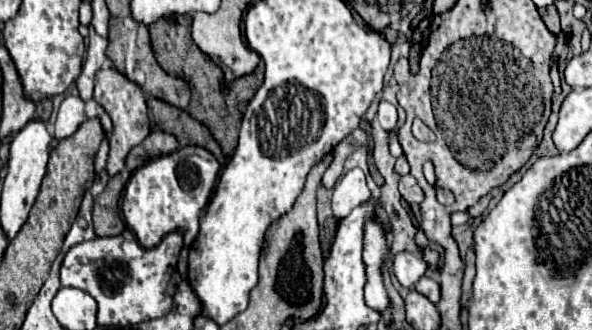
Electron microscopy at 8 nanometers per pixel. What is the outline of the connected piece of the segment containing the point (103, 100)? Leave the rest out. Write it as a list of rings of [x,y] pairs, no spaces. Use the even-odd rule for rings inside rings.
[[[102,69],[102,71],[98,71],[98,77],[96,77],[94,99],[98,101],[98,105],[102,105],[106,109],[106,113],[112,119],[110,157],[108,157],[106,171],[108,171],[110,177],[114,177],[114,175],[118,175],[124,169],[124,159],[126,159],[128,151],[132,147],[140,145],[150,135],[150,121],[148,121],[146,97],[144,97],[144,91],[136,83],[132,83],[130,79],[126,79],[116,69]]]

